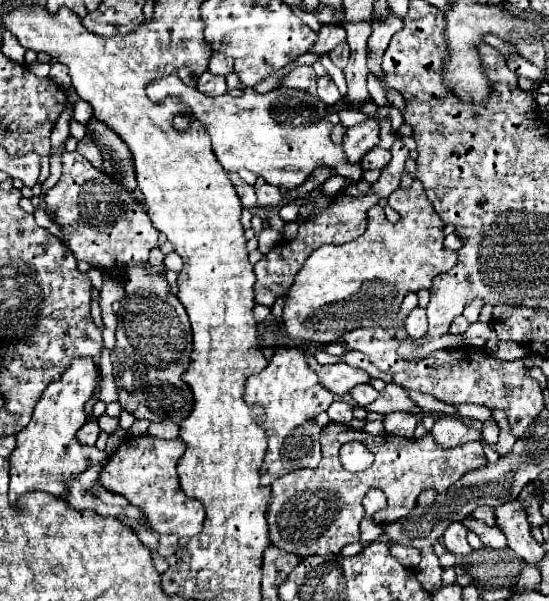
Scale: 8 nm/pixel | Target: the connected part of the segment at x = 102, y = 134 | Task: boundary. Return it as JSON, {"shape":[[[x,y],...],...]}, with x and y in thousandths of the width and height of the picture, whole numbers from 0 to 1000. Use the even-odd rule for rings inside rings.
{"shape":[[[164,198],[160,218],[171,225],[171,235],[182,238],[186,258],[189,258],[189,285],[204,295],[211,295],[230,314],[248,318],[248,298],[244,298],[244,275],[240,275],[240,258],[230,238],[204,218],[197,215],[186,201]]]}

